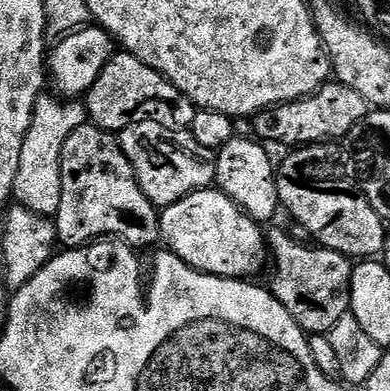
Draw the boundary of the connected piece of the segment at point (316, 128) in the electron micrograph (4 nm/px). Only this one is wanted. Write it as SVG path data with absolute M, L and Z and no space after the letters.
M326 82L317 92L304 96L301 100L292 100L286 104L277 104L273 108L265 108L252 117L251 124L256 139L262 142L274 140L277 144L288 146L304 146L306 144L324 144L341 142L350 130L371 111L371 105L363 98L363 94L355 94L351 86L336 82Z

